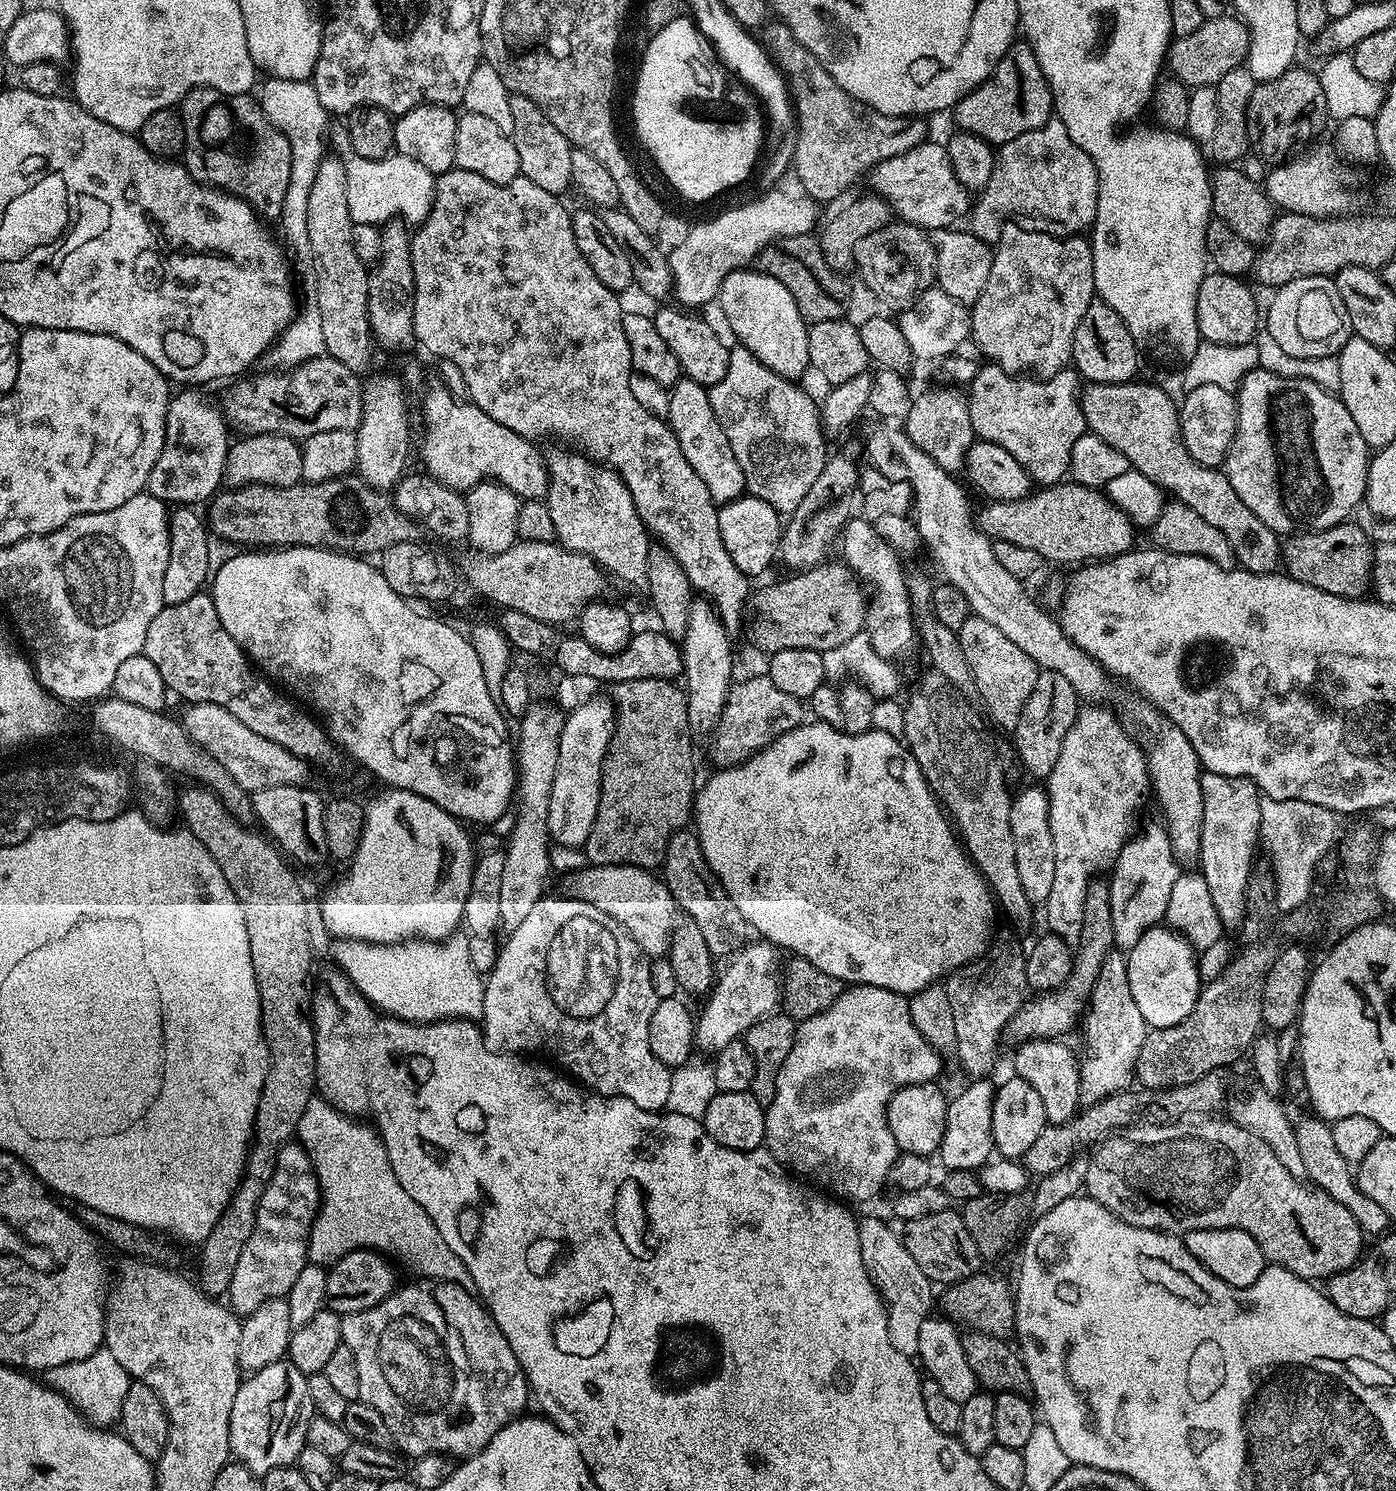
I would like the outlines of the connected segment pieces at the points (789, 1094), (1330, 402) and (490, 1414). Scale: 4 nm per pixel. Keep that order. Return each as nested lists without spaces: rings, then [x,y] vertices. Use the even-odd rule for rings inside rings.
[[[853,984],[845,987],[829,1008],[814,1014],[814,1018],[799,1021],[796,1025],[794,1046],[790,1046],[790,1054],[786,1054],[786,1062],[776,1079],[774,1098],[766,1105],[764,1144],[767,1151],[789,1172],[811,1182],[817,1189],[823,1190],[841,1201],[849,1202],[848,1200],[853,1200],[854,1203],[860,1204],[863,1200],[874,1199],[880,1192],[880,1183],[883,1180],[885,1183],[891,1177],[892,1167],[896,1165],[896,1158],[901,1153],[894,1134],[890,1134],[890,1126],[888,1125],[888,1103],[890,1098],[895,1092],[911,1084],[933,1083],[937,1079],[936,1075],[940,1072],[940,1060],[942,1060],[941,1053],[932,1048],[930,1042],[926,1042],[926,1038],[922,1038],[922,1034],[918,1034],[918,1026],[914,1026],[914,1022],[910,1018],[908,997],[900,996],[894,990],[886,990],[882,986]]]
[[[1261,367],[1253,369],[1252,372],[1246,373],[1244,380],[1241,381],[1238,391],[1235,393],[1236,398],[1236,433],[1230,442],[1230,450],[1226,454],[1222,465],[1222,471],[1228,475],[1230,486],[1234,486],[1238,498],[1270,526],[1278,534],[1295,534],[1301,530],[1311,530],[1321,532],[1335,524],[1345,523],[1348,516],[1356,507],[1361,507],[1364,499],[1364,491],[1368,485],[1368,462],[1370,459],[1370,449],[1368,444],[1358,434],[1358,426],[1354,426],[1354,418],[1350,418],[1350,410],[1340,401],[1339,395],[1327,392],[1326,389],[1320,388],[1314,381],[1304,380],[1302,377],[1280,377],[1278,374],[1271,373]]]
[[[433,1280],[431,1292],[424,1284],[397,1287],[378,1306],[343,1317],[340,1338],[356,1355],[360,1399],[386,1418],[395,1447],[405,1457],[439,1454],[467,1458],[482,1451],[498,1430],[527,1409],[524,1407],[528,1400],[530,1404],[530,1385],[514,1350],[510,1350],[510,1342],[469,1289]]]

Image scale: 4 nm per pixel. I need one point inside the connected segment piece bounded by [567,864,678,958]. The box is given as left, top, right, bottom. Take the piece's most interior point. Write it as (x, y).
(636, 898)

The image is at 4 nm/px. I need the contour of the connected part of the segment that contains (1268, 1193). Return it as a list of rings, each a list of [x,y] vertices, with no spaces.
[[[1196,1118],[1193,1119],[1196,1120],[1193,1124],[1140,1122],[1109,1136],[1106,1140],[1101,1140],[1095,1151],[1091,1153],[1093,1156],[1089,1155],[1087,1157],[1088,1169],[1086,1170],[1086,1182],[1083,1191],[1102,1206],[1106,1206],[1106,1210],[1110,1210],[1122,1222],[1146,1230],[1169,1234],[1183,1234],[1194,1230],[1226,1230],[1227,1228],[1242,1230],[1246,1234],[1250,1234],[1250,1238],[1254,1238],[1254,1242],[1258,1242],[1265,1261],[1271,1262],[1275,1267],[1290,1270],[1309,1282],[1320,1282],[1342,1270],[1351,1268],[1365,1251],[1366,1243],[1364,1244],[1364,1241],[1366,1241],[1366,1236],[1350,1211],[1346,1210],[1346,1207],[1342,1206],[1341,1203],[1336,1202],[1334,1198],[1328,1197],[1325,1192],[1321,1192],[1317,1187],[1309,1186],[1301,1177],[1292,1176],[1290,1170],[1286,1170],[1286,1166],[1282,1166],[1282,1162],[1278,1162],[1278,1158],[1274,1158],[1274,1150],[1270,1150],[1270,1146],[1266,1146],[1266,1142],[1262,1142],[1262,1138],[1250,1134],[1250,1130],[1246,1130],[1231,1118],[1225,1118],[1225,1120],[1212,1119],[1216,1118]]]

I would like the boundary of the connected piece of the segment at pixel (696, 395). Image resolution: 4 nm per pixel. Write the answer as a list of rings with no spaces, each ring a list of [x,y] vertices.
[[[681,378],[672,385],[668,397],[670,398],[670,410],[666,417],[668,426],[678,438],[678,446],[682,446],[686,462],[694,466],[694,474],[698,474],[706,490],[710,490],[710,498],[716,501],[717,505],[721,505],[727,500],[736,500],[745,495],[742,466],[738,466],[738,458],[734,458],[734,450],[730,450],[730,442],[710,406],[708,389],[698,382]]]

